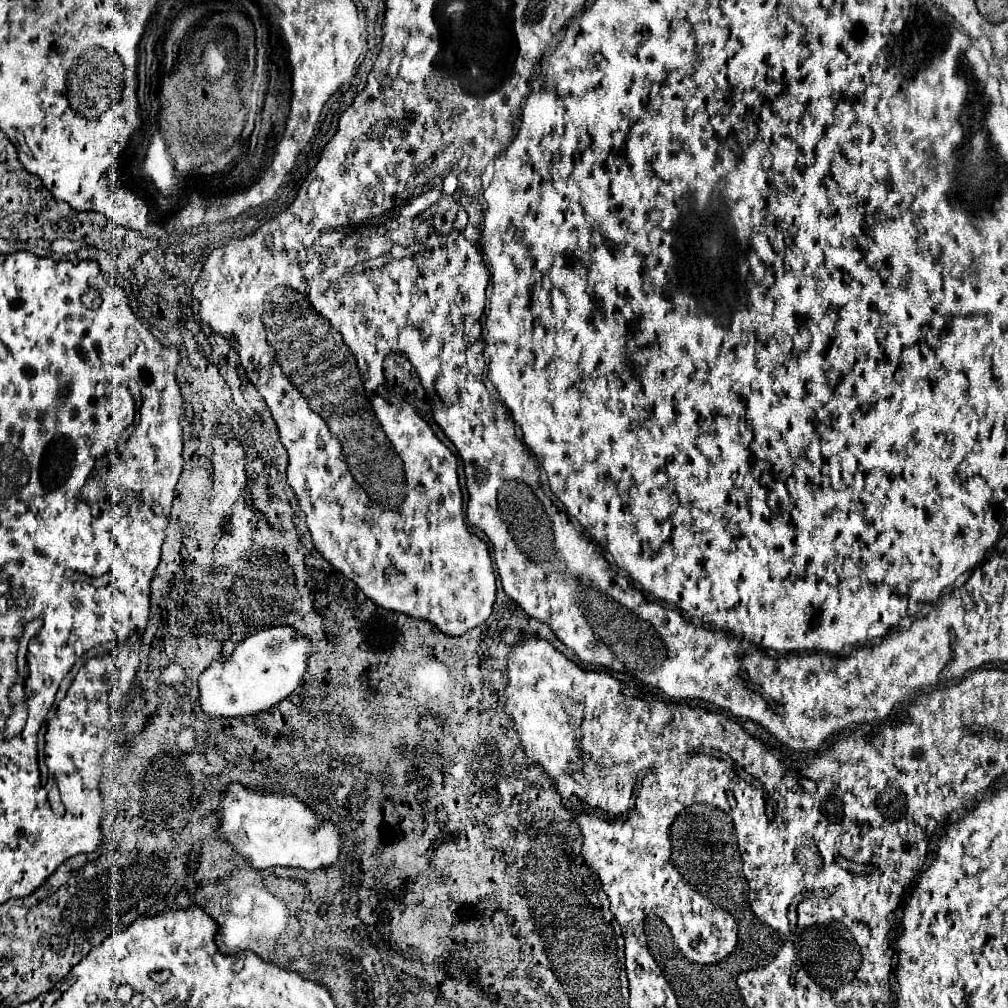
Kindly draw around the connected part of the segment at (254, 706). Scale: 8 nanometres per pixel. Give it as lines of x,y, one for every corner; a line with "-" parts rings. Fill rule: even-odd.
285,625
285,627
273,627
267,631
259,631
257,635
251,635
243,639
243,643
237,645
231,657
219,659
207,667
199,677
199,703
201,709
207,715
221,715
221,717
235,717
235,715
255,715
259,711
271,709
273,703
279,703
287,695
295,691
295,687
303,681
303,673
307,669
307,659
311,655
311,639
307,635
301,635
297,629

